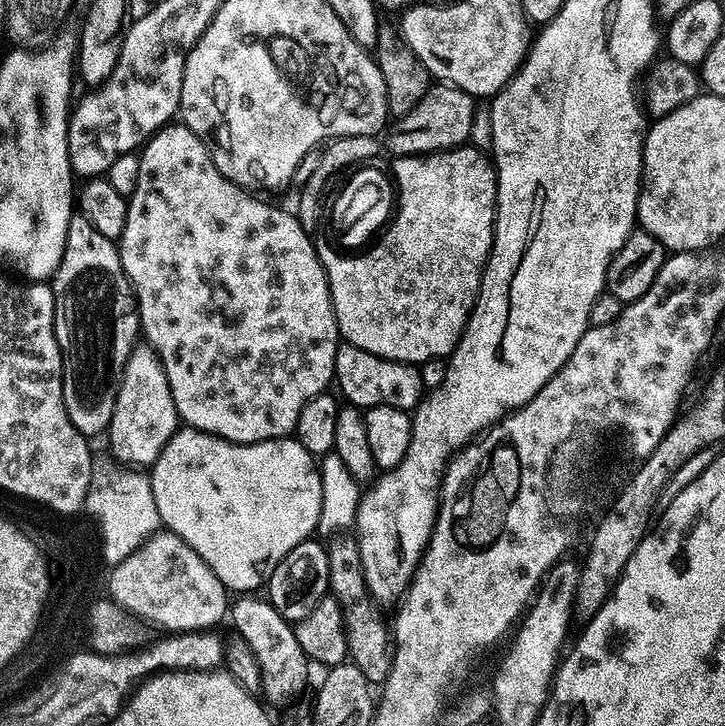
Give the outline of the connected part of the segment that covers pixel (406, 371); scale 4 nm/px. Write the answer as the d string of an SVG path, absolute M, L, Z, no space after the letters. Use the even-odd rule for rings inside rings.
M341 343L336 351L335 387L340 387L339 395L345 396L351 407L361 410L372 408L400 408L412 410L425 399L421 369L414 364L402 364L393 360L378 358L353 344Z

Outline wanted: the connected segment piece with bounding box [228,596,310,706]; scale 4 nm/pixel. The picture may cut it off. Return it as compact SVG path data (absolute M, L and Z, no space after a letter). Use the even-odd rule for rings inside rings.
M237 597L229 607L228 616L238 630L237 635L247 643L257 660L263 695L266 694L272 705L278 706L303 690L310 662L297 641L295 629L289 621L282 619L267 599L258 597Z

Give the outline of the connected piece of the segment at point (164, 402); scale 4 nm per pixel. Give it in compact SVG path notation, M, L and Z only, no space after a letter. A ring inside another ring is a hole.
M136 346L132 349L128 361L125 364L124 374L118 380L116 389L116 405L112 410L111 420L106 429L108 444L112 452L124 464L137 464L138 467L147 469L155 464L156 459L162 454L162 450L170 442L170 438L178 430L178 417L174 398L170 394L170 382L164 373L164 367L160 365L160 359L152 351L151 347Z

